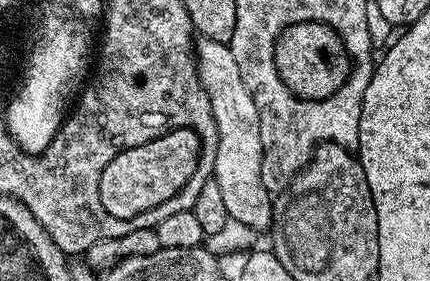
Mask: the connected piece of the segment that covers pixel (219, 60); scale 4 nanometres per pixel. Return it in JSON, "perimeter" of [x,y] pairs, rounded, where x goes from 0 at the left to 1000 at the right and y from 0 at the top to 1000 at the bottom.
{"perimeter":[[[465,135],[453,146],[451,181],[460,203],[456,246],[465,288],[488,349],[488,377],[498,391],[498,434],[507,434],[507,548],[498,562],[498,633],[507,662],[516,662],[516,708],[530,751],[530,776],[581,804],[598,833],[621,829],[633,808],[637,698],[619,676],[619,662],[609,662],[609,477],[600,377],[591,377],[591,349],[581,320],[572,320],[572,292],[563,292],[553,221],[544,221],[544,192],[530,157]]]}

